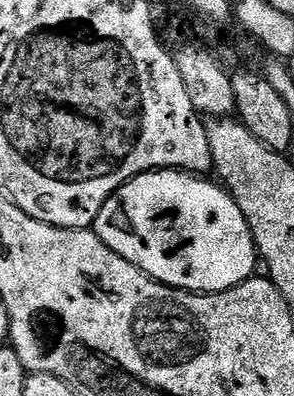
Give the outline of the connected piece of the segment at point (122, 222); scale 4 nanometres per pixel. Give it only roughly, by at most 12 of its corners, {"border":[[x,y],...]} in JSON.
{"border":[[125,181],[92,228],[151,281],[219,293],[255,276],[221,184]]}

